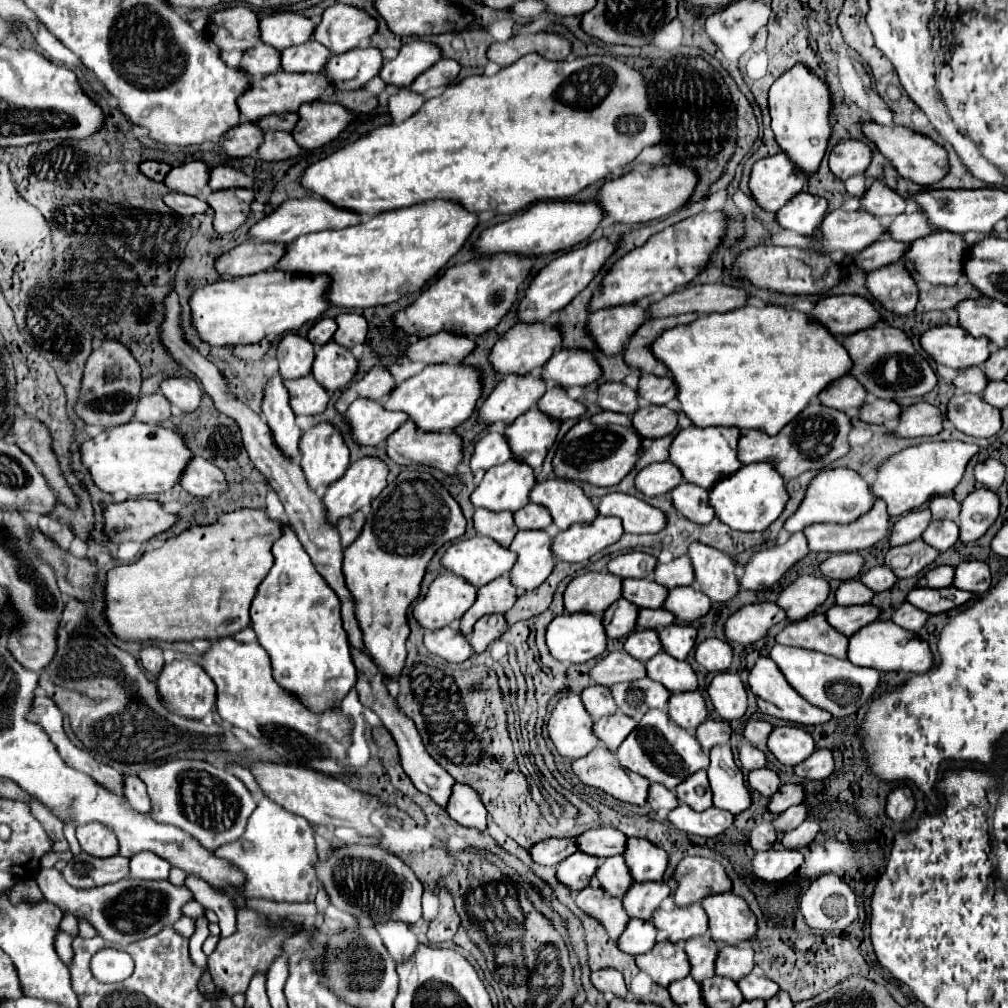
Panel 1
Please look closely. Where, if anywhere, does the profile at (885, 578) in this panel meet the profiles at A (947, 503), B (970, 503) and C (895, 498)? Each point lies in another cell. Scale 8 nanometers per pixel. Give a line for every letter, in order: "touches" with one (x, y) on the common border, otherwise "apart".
A: apart
B: apart
C: apart

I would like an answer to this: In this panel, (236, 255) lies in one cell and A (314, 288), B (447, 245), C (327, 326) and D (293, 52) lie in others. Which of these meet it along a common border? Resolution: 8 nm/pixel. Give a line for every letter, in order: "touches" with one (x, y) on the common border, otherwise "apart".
A: touches (248, 274)
B: touches (280, 257)
C: apart
D: apart

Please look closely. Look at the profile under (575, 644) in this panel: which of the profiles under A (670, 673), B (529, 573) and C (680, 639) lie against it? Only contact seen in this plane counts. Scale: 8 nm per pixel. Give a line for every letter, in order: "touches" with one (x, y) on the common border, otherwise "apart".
A: apart
B: apart
C: apart

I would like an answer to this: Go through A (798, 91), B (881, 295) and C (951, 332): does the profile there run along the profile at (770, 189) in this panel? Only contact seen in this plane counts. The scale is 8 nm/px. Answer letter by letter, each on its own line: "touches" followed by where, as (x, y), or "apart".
A: touches (793, 165)
B: apart
C: apart

